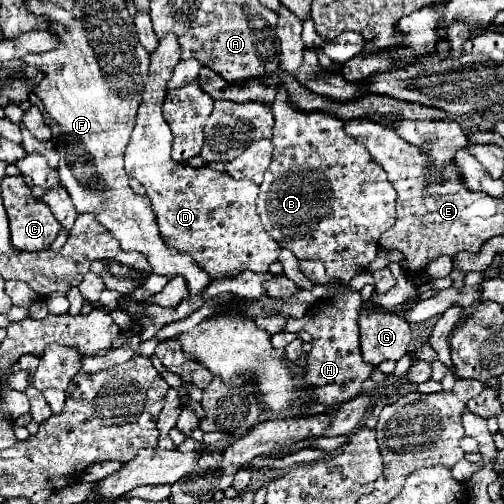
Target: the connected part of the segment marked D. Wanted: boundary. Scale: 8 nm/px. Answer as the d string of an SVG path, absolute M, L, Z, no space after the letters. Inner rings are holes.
M167 34L151 54L149 80L141 94L137 126L125 152L125 170L145 186L165 242L171 248L191 254L193 260L211 274L211 278L225 278L227 270L269 272L269 264L279 256L279 246L267 234L255 212L259 186L247 178L233 180L215 168L175 164L171 158L173 134L161 116L161 106L167 94L165 82L179 62L179 52L177 36ZM211 210L213 218L209 218Z

